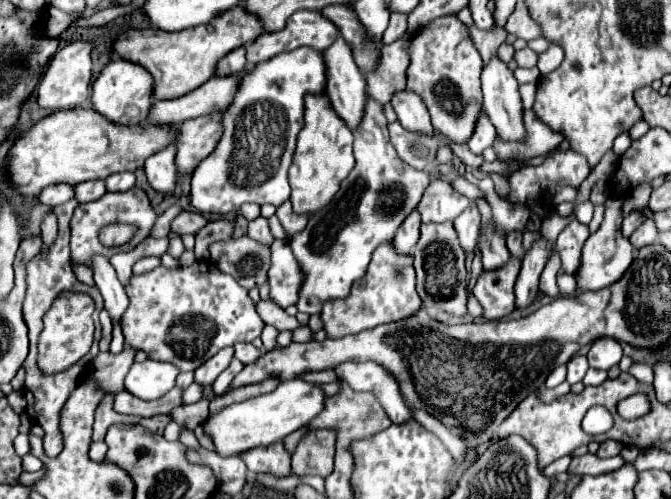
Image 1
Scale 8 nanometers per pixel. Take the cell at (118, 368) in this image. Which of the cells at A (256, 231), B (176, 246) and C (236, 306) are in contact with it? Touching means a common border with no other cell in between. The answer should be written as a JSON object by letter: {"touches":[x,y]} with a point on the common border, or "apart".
{"A":"apart","B":"apart","C":{"touches":[132,347]}}

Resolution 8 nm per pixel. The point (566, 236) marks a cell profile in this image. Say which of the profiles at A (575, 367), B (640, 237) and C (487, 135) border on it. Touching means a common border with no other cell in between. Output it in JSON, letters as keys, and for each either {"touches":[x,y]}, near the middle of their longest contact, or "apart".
{"A":"apart","B":"apart","C":"apart"}

